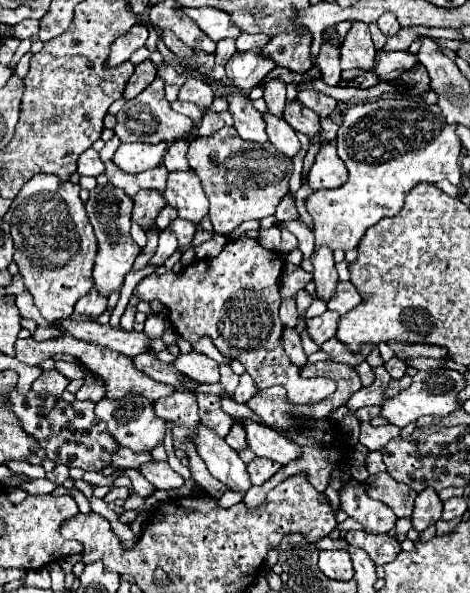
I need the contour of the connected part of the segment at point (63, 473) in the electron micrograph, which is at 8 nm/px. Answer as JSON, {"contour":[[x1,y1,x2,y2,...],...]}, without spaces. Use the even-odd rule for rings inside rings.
{"contour":[[57,465,53,473,47,473,46,478,57,486,62,486,66,479,69,478,69,468,66,465]]}

